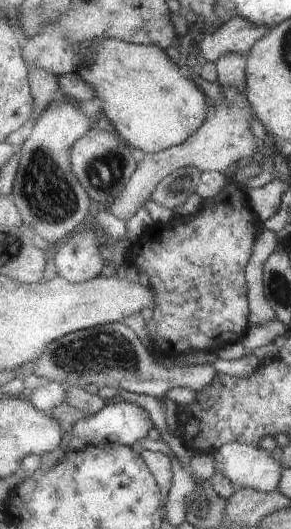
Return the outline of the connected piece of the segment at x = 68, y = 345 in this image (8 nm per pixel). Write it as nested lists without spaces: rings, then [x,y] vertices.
[[[122,322],[72,333],[54,341],[46,347],[42,359],[36,362],[34,374],[64,386],[85,388],[95,385],[98,388],[116,388],[160,399],[173,387],[200,392],[204,387],[210,387],[219,375],[212,364],[181,367],[172,361],[161,360],[155,351],[146,347],[142,339]]]

